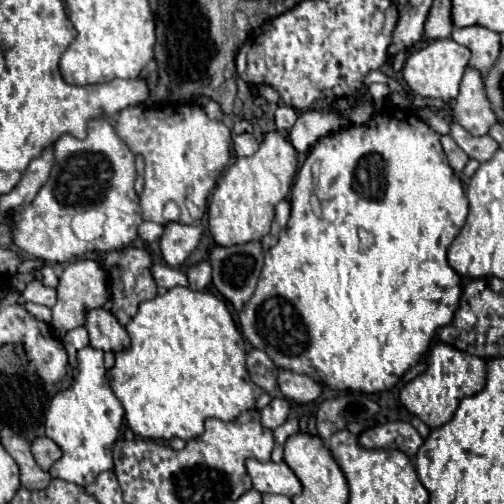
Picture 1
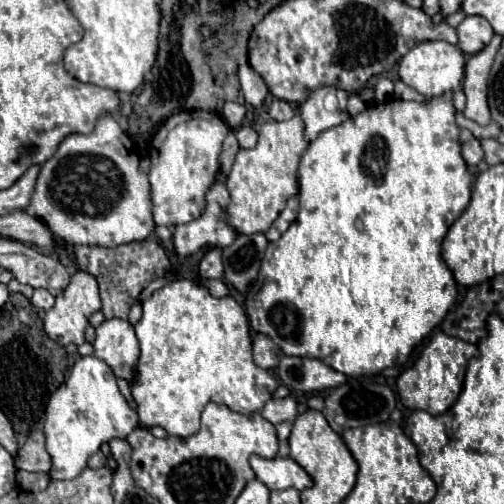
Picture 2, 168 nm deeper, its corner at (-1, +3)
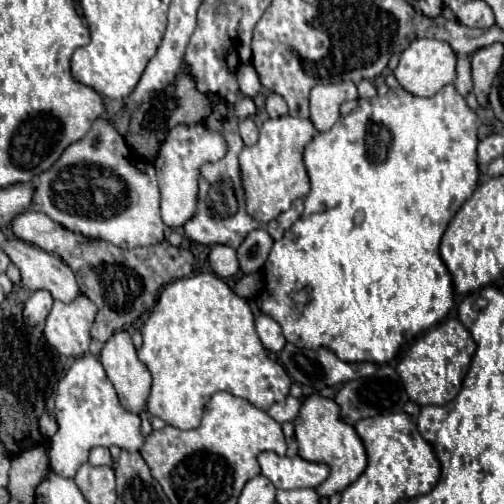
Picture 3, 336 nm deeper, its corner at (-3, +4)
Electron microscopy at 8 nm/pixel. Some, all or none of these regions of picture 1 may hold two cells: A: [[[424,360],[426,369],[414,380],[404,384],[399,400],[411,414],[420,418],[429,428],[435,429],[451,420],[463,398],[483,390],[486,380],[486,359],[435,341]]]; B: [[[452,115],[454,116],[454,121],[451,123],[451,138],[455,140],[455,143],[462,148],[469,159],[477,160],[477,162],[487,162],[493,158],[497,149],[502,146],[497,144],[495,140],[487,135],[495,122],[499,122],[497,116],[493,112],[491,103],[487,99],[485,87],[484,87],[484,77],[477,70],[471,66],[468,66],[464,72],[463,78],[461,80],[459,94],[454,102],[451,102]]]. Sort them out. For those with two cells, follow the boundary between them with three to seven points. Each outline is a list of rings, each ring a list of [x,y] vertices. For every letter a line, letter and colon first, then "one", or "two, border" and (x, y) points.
A: one
B: two, border (453, 121), (456, 121), (474, 135), (486, 135)

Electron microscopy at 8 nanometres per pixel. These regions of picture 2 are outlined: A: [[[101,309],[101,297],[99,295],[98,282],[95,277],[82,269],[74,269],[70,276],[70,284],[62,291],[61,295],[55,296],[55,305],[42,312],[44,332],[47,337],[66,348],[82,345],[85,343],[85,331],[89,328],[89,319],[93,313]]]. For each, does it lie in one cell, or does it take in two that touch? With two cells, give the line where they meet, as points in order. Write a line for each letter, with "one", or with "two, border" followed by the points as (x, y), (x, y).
A: one

